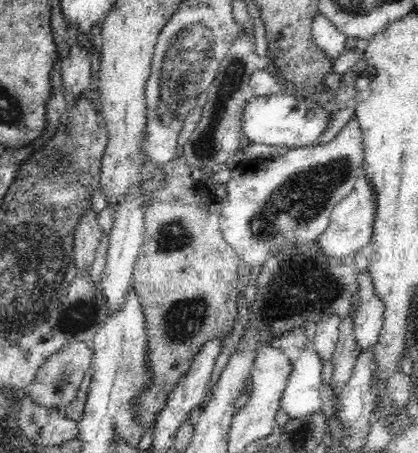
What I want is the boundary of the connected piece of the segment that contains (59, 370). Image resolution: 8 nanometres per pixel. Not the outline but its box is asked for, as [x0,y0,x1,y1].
[26,341,93,413]

